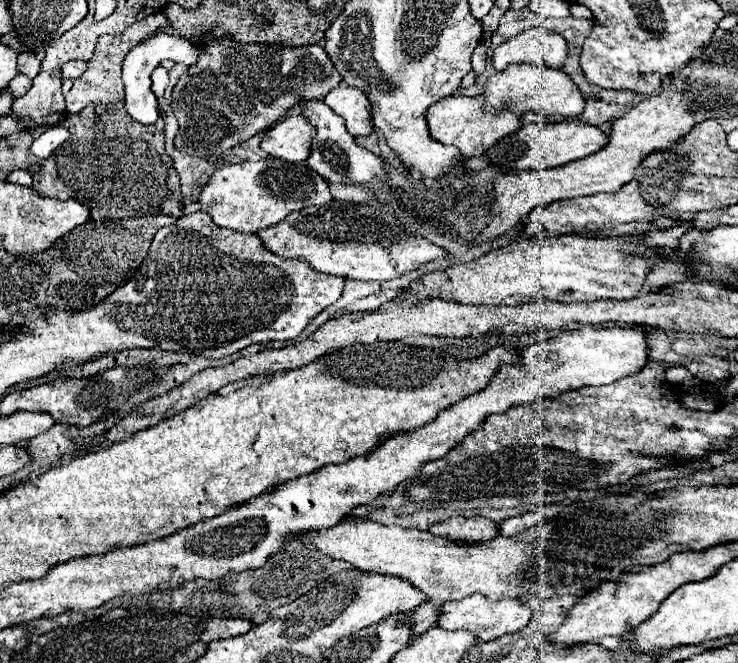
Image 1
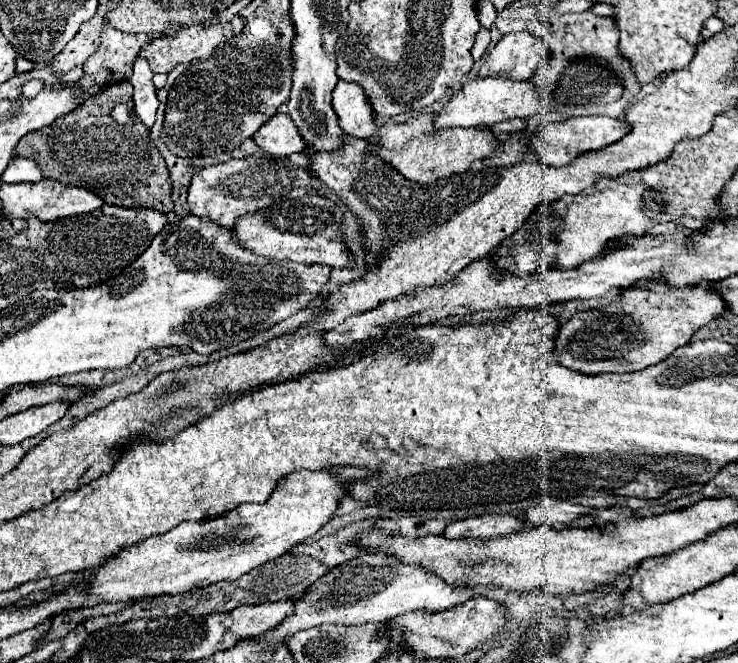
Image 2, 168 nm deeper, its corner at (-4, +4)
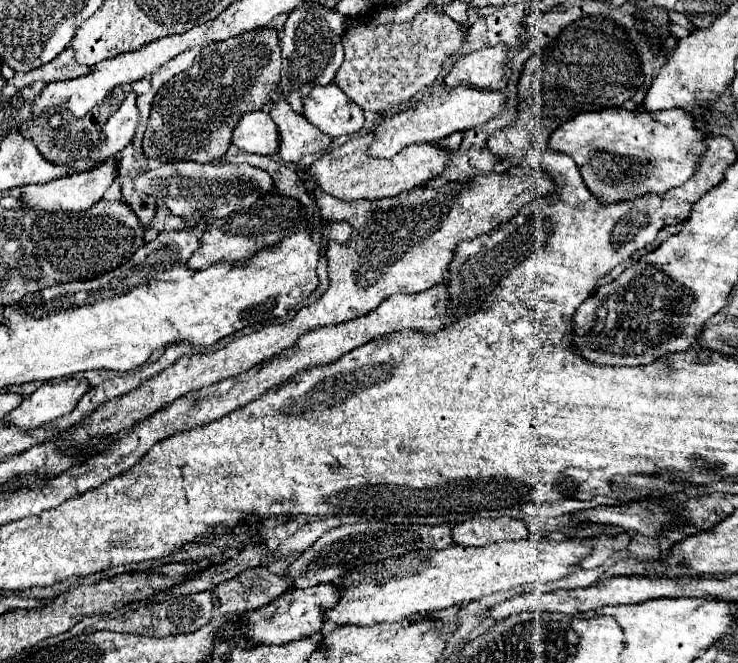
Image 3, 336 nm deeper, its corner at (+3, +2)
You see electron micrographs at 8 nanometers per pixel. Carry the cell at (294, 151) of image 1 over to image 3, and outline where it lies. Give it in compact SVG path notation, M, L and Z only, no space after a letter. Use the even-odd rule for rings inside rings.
M265 111L245 113L233 131L233 145L255 155L273 155L279 151L279 133L275 121Z

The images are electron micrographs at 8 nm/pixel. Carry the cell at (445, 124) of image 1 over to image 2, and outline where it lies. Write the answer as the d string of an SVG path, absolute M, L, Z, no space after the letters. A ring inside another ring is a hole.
M428 113L412 117L406 123L386 123L378 133L378 143L372 145L372 153L390 163L402 177L420 185L430 185L452 173L464 173L472 161L492 155L492 143L496 143L496 137L490 131L472 127L432 133L432 119L434 115Z

